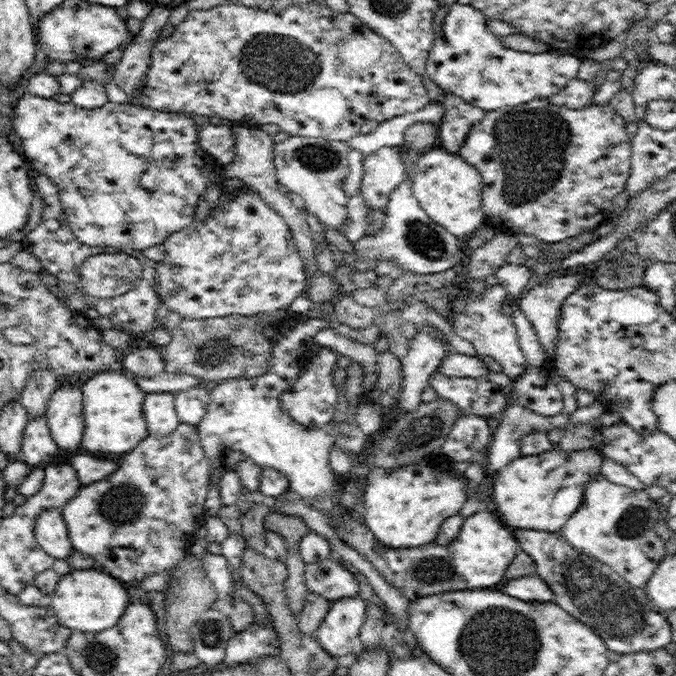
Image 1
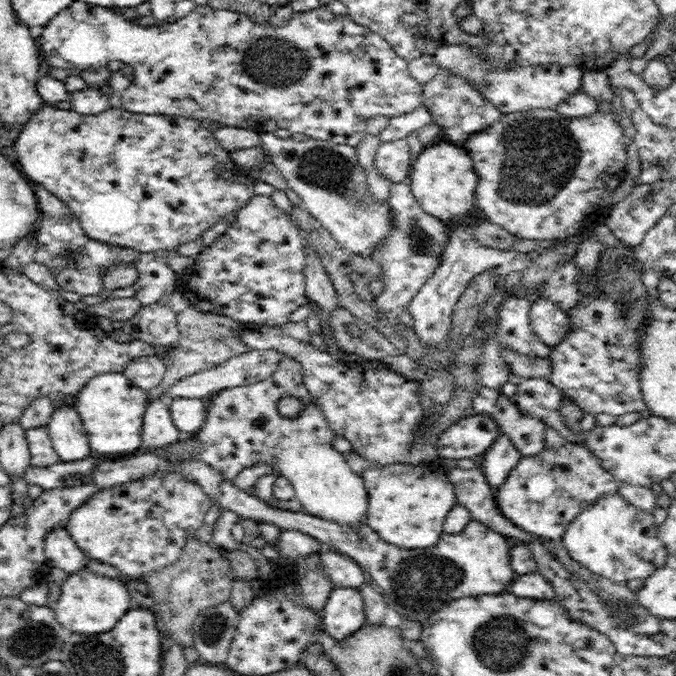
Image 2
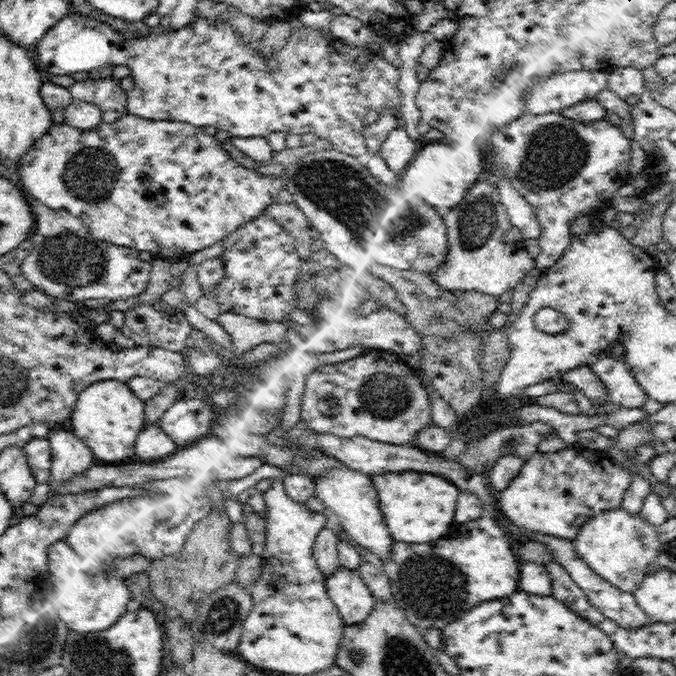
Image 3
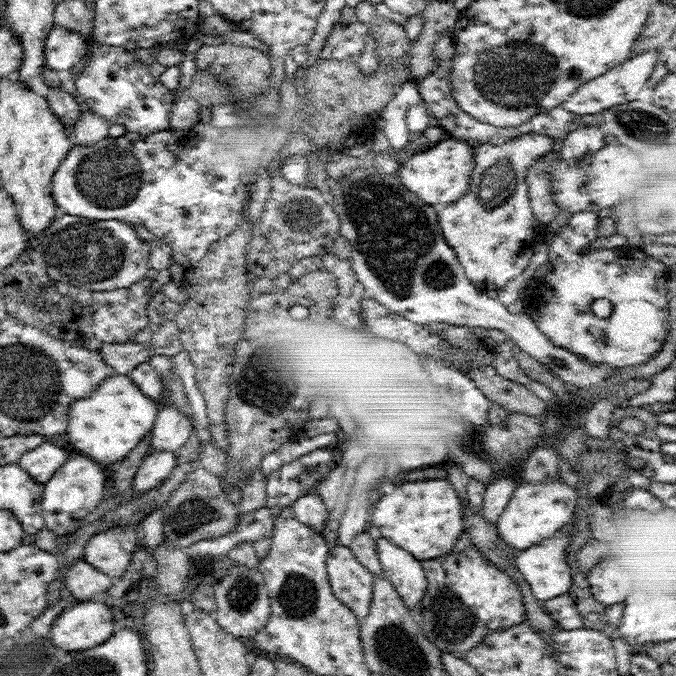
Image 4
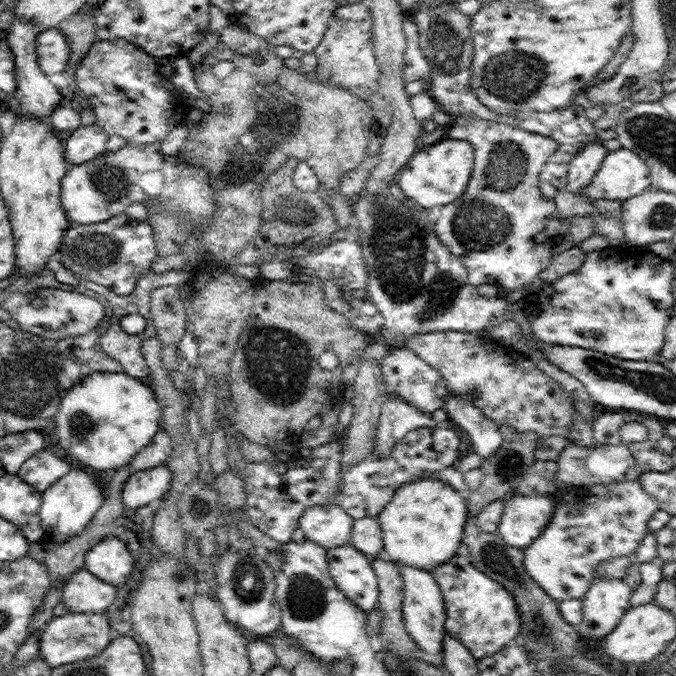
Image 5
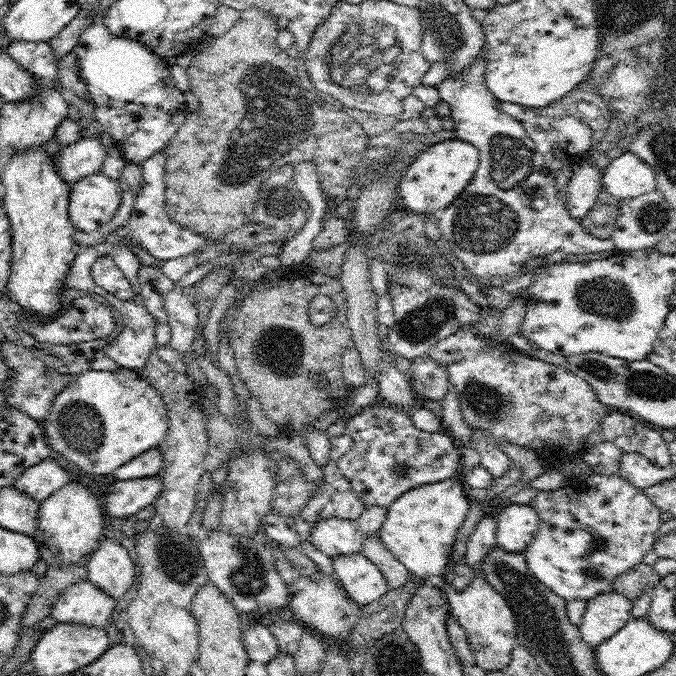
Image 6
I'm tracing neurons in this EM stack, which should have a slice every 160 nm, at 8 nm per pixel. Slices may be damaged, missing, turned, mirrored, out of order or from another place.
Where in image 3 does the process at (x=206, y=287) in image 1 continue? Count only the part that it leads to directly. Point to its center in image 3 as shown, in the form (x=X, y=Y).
(x=261, y=265)

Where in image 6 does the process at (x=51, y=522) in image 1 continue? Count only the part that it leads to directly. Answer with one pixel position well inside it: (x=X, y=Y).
(x=83, y=604)

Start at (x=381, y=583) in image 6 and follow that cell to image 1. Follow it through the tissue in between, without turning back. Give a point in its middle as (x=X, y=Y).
(x=344, y=621)

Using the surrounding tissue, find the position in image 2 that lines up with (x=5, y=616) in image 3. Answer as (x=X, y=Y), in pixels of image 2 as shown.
(x=8, y=610)

